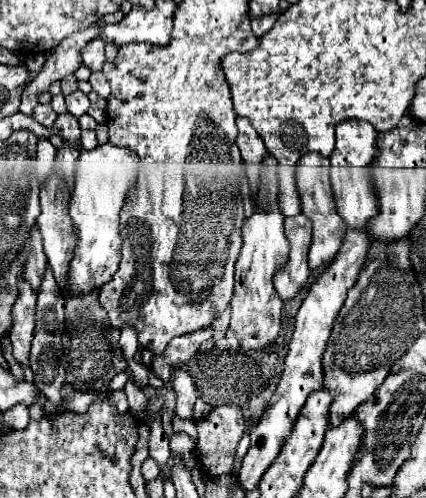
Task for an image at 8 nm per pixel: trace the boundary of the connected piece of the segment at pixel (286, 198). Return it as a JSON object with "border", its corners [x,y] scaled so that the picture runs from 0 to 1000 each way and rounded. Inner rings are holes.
{"border":[[[650,335],[655,351],[655,416],[669,436],[692,436],[707,428],[707,400],[692,367],[692,335]]]}

